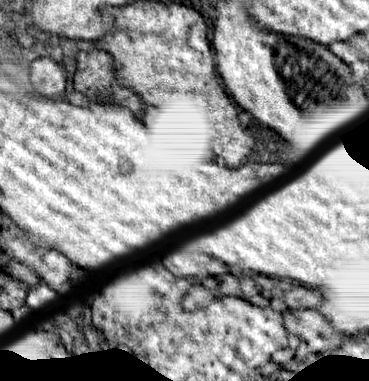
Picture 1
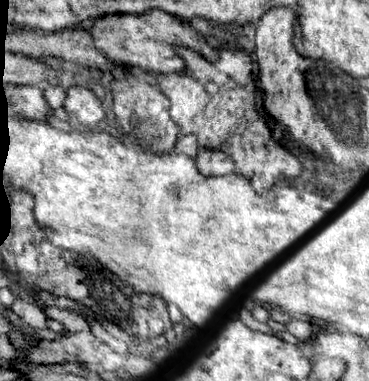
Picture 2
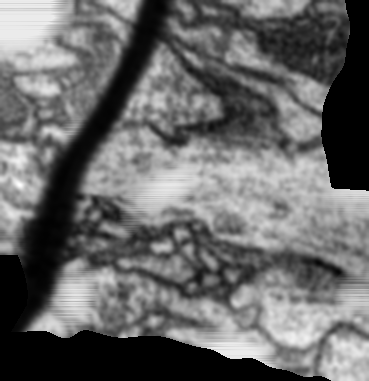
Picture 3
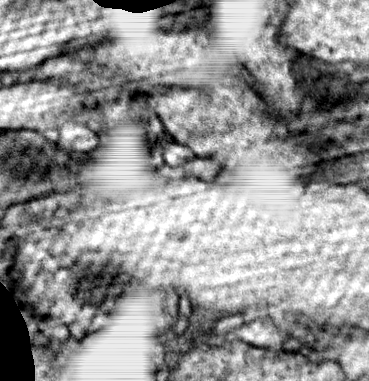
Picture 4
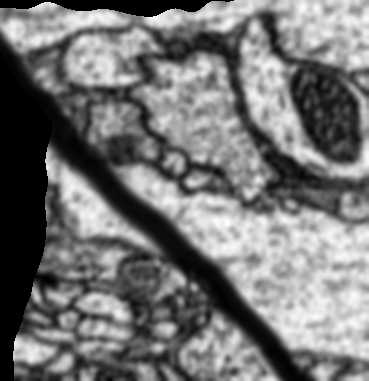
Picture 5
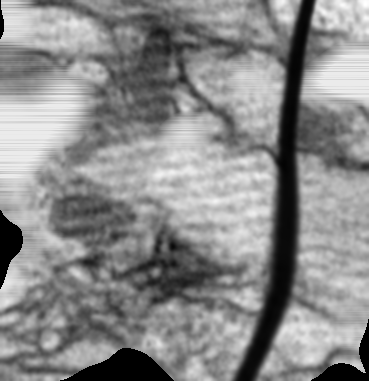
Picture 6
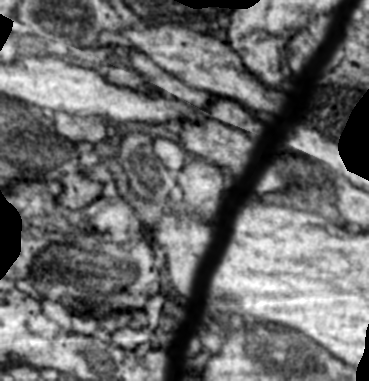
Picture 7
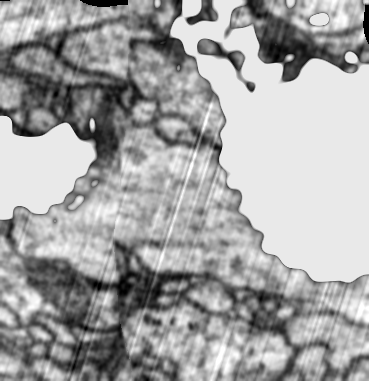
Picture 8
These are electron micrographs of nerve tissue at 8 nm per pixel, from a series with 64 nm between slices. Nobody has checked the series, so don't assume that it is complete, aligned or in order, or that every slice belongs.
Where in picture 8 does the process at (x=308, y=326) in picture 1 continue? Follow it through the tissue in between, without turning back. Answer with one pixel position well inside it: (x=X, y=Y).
(x=311, y=364)

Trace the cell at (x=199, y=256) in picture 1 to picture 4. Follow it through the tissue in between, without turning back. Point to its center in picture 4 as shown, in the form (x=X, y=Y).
(x=263, y=333)

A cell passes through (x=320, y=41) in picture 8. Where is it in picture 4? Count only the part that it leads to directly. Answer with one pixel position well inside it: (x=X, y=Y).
(x=355, y=73)

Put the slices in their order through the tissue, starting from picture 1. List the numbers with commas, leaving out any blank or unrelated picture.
1, 5, 2, 8, 4, 6, 3, 7

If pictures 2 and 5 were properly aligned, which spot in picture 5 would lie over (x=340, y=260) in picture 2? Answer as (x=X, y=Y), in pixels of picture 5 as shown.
(x=350, y=291)

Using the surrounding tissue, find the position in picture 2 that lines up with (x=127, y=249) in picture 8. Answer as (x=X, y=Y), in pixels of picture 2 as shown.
(x=169, y=292)

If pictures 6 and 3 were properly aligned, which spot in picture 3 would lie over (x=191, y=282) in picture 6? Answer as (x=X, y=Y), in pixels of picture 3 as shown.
(x=122, y=252)

